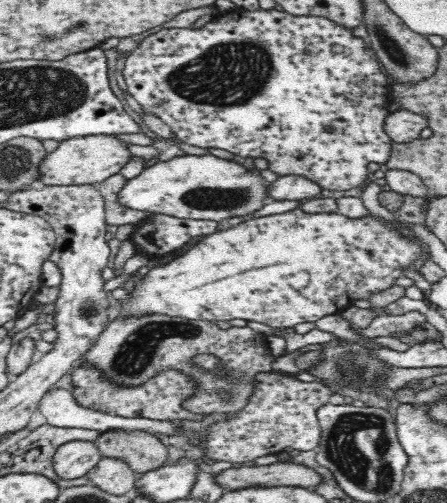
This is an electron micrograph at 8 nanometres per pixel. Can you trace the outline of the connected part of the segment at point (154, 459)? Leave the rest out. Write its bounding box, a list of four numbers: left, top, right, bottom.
[95,431,168,476]

